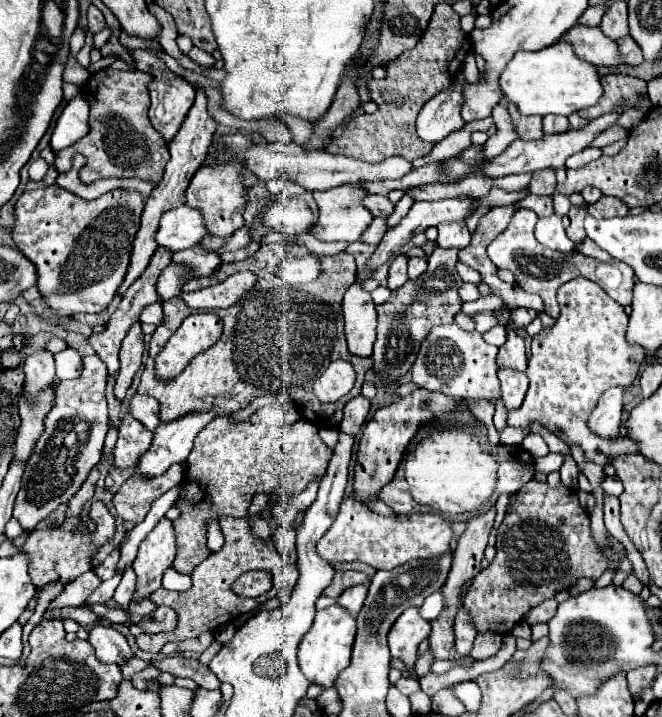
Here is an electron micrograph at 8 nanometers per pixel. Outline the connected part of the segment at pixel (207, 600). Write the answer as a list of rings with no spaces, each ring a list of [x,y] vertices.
[[[221,516],[219,524],[221,524],[221,532],[225,536],[223,550],[211,554],[205,562],[201,562],[193,570],[193,574],[191,574],[193,586],[187,592],[155,590],[151,594],[151,602],[155,602],[157,606],[167,604],[179,614],[179,626],[173,632],[165,632],[165,634],[141,634],[141,636],[137,636],[137,646],[143,652],[159,652],[167,642],[197,638],[201,632],[211,632],[211,630],[215,632],[221,626],[225,626],[227,622],[233,622],[239,614],[245,614],[245,612],[257,608],[268,599],[267,595],[261,595],[261,598],[241,598],[241,596],[233,594],[231,584],[239,578],[239,574],[243,574],[247,570],[269,570],[273,576],[277,576],[281,572],[285,560],[277,552],[273,540],[271,538],[267,538],[267,540],[255,538],[249,530],[247,518]]]

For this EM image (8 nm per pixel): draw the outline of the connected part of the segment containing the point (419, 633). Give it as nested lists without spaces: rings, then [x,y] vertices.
[[[407,608],[391,626],[387,634],[391,658],[401,658],[409,666],[409,674],[415,674],[417,646],[431,634],[431,622],[419,616],[419,608]]]

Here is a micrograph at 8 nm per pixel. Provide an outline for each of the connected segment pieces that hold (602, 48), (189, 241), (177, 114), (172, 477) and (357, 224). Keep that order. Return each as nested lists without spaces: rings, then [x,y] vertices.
[[[577,24],[565,34],[563,40],[573,44],[577,56],[591,64],[609,66],[609,68],[623,64],[617,42],[605,38],[605,34],[599,28],[585,28]]]
[[[179,206],[161,216],[155,242],[169,252],[179,252],[193,248],[205,234],[201,212],[189,206]]]
[[[127,50],[129,56],[135,62],[135,68],[141,72],[149,72],[153,76],[153,80],[149,82],[149,92],[151,92],[151,108],[149,108],[149,120],[153,124],[153,128],[165,138],[165,142],[171,142],[175,138],[175,134],[179,132],[193,100],[195,100],[195,90],[179,76],[175,76],[171,70],[165,68],[163,60],[145,52],[145,50]]]
[[[173,464],[165,474],[155,478],[129,478],[113,498],[113,506],[123,520],[143,520],[151,504],[183,480],[181,464]]]
[[[353,182],[349,186],[335,186],[335,188],[329,188],[323,192],[313,192],[313,198],[319,206],[319,224],[315,228],[315,236],[319,240],[357,242],[361,238],[361,234],[365,232],[365,226],[369,226],[369,222],[373,220],[369,210],[365,210],[365,206],[361,206],[361,198],[369,196],[369,194],[365,194],[365,190],[361,190],[363,184],[365,182]]]

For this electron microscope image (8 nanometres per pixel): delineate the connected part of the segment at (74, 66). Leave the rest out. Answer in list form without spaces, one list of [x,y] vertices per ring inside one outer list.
[[[69,54],[67,56],[67,62],[65,62],[65,72],[63,72],[63,82],[71,82],[71,84],[77,84],[81,86],[83,82],[87,82],[89,78],[89,72],[85,68],[81,68],[75,58]]]

